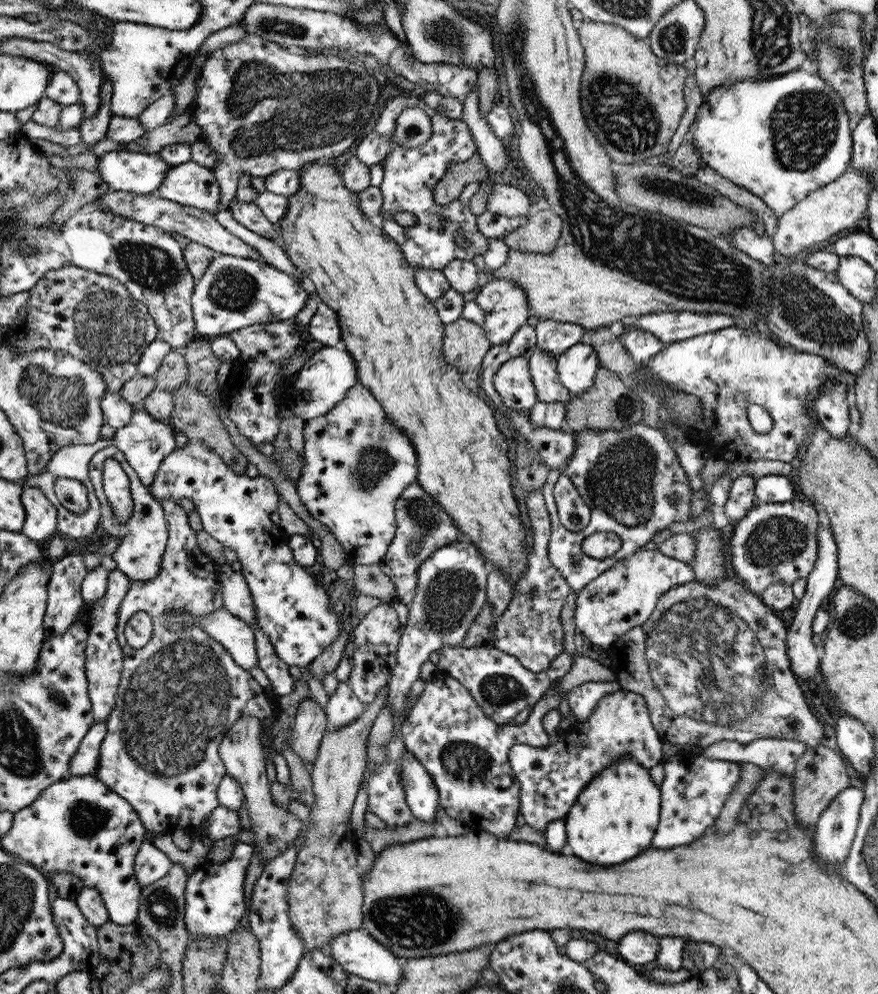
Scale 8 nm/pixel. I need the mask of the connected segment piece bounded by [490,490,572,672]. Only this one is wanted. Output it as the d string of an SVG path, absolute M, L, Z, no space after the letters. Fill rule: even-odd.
M541 490L526 495L526 510L532 524L534 543L529 549L528 568L520 577L515 594L504 614L495 622L490 644L511 654L532 672L546 670L564 648L564 631L560 620L561 610L571 588L560 571L550 563L549 540L551 518Z

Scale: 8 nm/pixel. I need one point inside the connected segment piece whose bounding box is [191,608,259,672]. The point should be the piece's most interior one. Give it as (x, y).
(239, 638)

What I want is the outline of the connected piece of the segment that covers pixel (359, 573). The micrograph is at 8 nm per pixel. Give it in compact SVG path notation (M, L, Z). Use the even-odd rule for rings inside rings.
M381 564L354 565L353 568L357 594L375 596L389 602L395 600L395 584L384 574Z

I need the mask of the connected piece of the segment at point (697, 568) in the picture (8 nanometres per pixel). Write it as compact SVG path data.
M714 525L690 531L697 544L694 561L688 563L694 570L694 581L713 585L718 579L728 579L724 568L724 546L720 532L721 530L714 528Z

